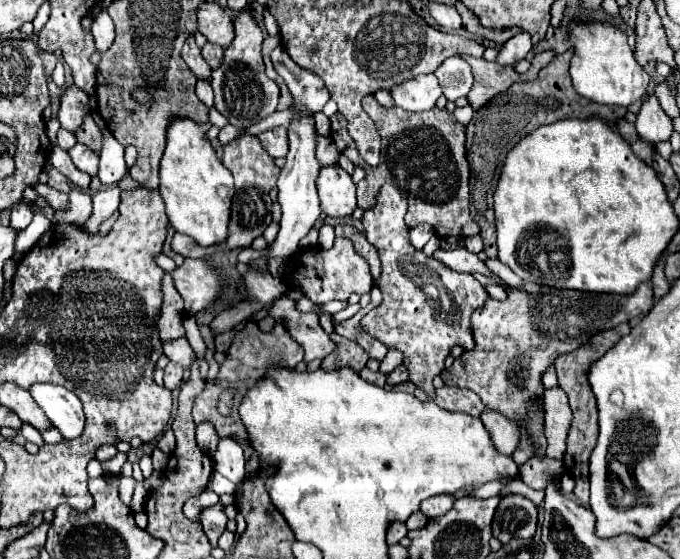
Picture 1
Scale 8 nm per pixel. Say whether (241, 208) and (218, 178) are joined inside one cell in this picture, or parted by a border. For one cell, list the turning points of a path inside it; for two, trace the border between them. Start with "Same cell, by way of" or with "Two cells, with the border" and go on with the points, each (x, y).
Two cells, with the border (176, 232), (191, 236), (200, 246), (205, 247), (223, 242), (227, 238), (235, 184), (232, 173), (224, 166), (222, 159)

